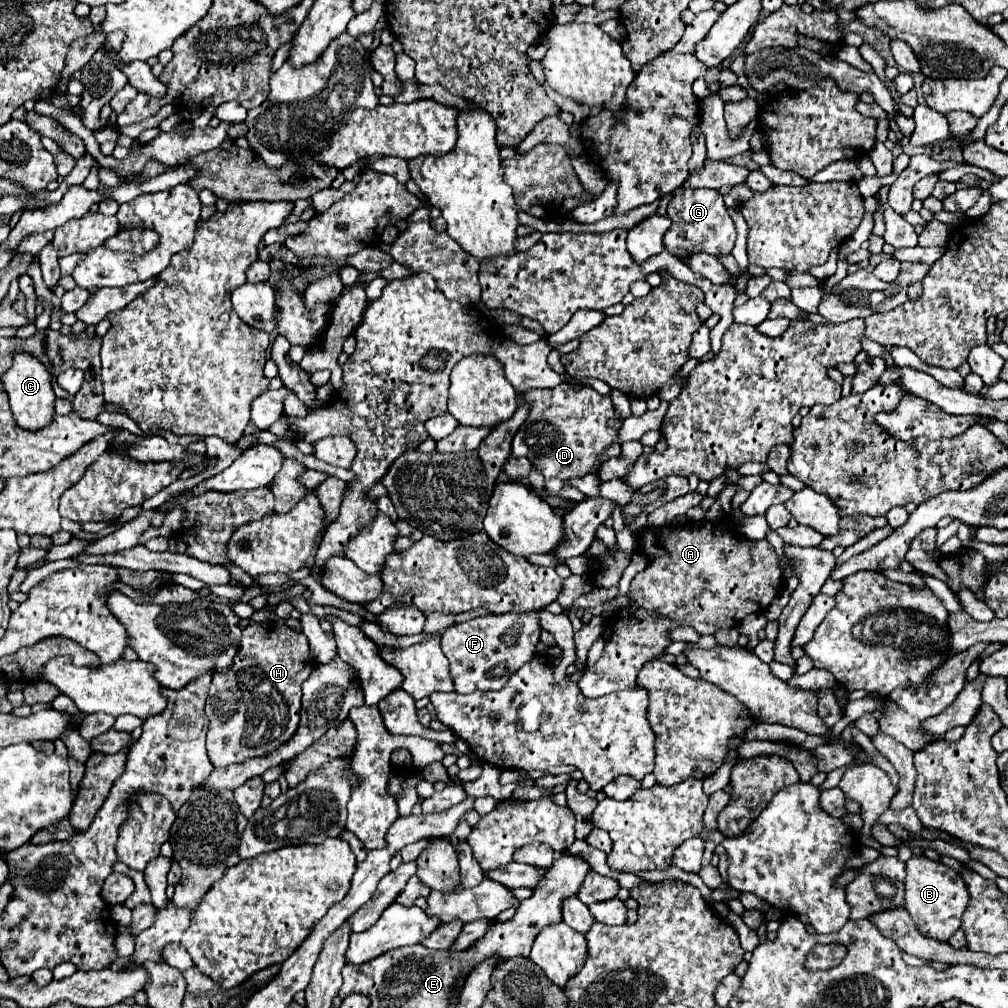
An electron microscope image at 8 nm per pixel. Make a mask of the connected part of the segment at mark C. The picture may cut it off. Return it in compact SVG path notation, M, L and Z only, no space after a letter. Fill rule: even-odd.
M19 353L19 355L15 355L11 369L1 377L1 381L5 383L5 391L9 395L9 403L11 403L15 423L21 429L39 431L53 421L57 397L55 397L53 387L51 387L51 373L45 369L43 363L39 363L29 353Z

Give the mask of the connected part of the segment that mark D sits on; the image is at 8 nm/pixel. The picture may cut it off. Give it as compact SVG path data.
M557 385L551 389L529 389L523 393L523 399L531 405L527 421L521 425L517 435L513 437L513 457L527 457L539 473L543 473L545 479L575 479L575 477L585 477L587 473L597 473L601 469L599 455L611 447L617 437L623 419L617 415L611 397L599 395L593 387L589 385Z

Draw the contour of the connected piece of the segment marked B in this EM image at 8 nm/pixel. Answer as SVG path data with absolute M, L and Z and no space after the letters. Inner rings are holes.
M925 855L907 861L905 877L905 909L909 911L913 923L925 937L947 941L959 927L961 917L969 905L967 885L961 875L939 861L931 861Z

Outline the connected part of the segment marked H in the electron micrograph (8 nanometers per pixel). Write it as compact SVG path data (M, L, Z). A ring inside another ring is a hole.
M251 623L243 629L241 651L233 659L233 665L225 673L213 675L209 687L209 699L205 705L205 715L209 717L207 731L207 753L211 763L217 767L217 759L231 759L235 763L249 761L251 757L263 757L271 749L287 743L295 729L299 727L301 709L301 683L311 675L315 661L311 659L307 637L291 627L279 627L275 623Z

